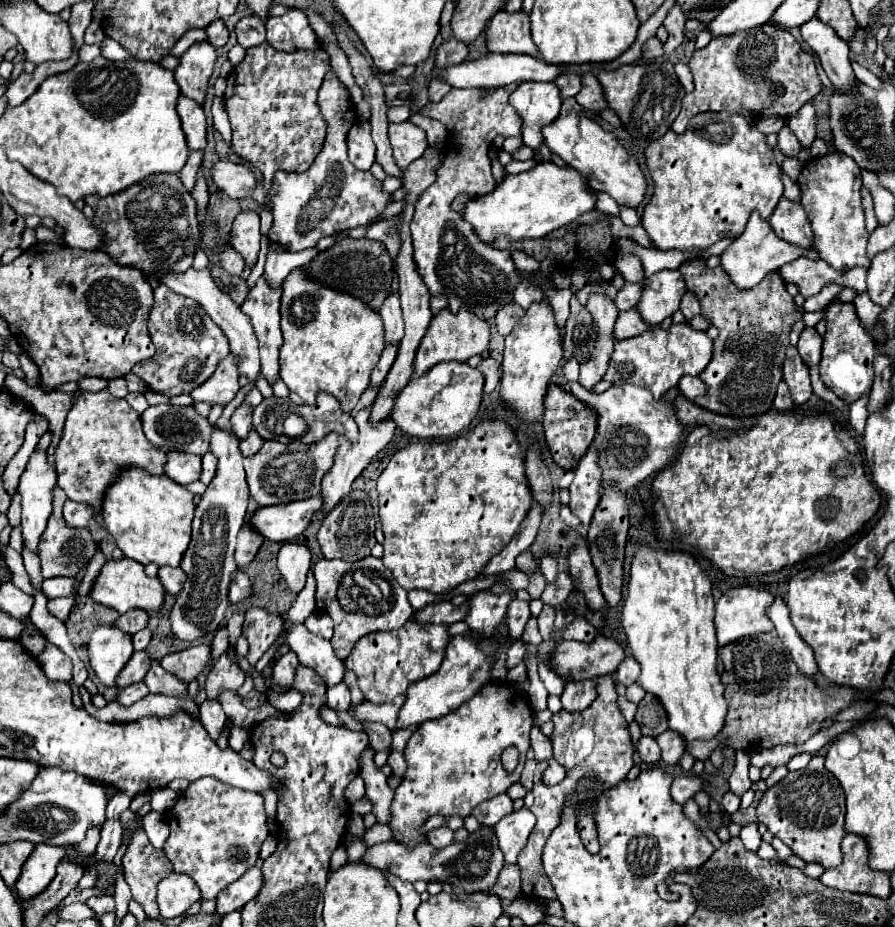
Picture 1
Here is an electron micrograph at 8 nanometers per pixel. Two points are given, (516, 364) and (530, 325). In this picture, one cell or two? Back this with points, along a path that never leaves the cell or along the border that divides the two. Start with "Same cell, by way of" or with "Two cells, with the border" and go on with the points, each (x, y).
Same cell, by way of (534, 348)

